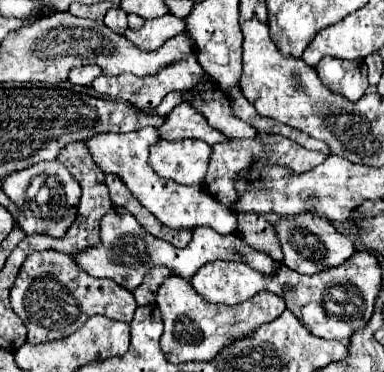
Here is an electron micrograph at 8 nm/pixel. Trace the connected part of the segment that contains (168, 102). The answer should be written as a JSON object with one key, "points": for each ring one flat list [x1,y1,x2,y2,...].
{"points":[[175,90,175,92,169,92,165,98,163,98,163,102,153,110,155,114,169,114,177,104,181,104,183,102,183,92,179,92,179,90]]}

